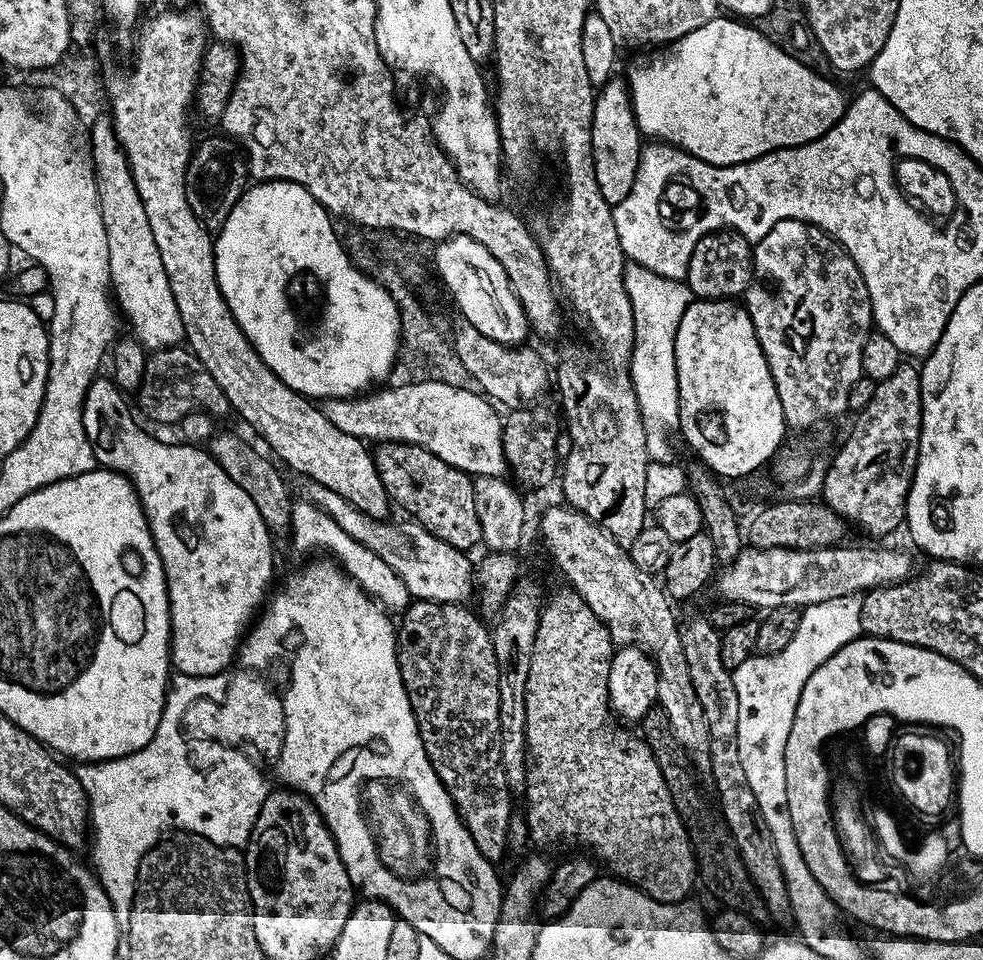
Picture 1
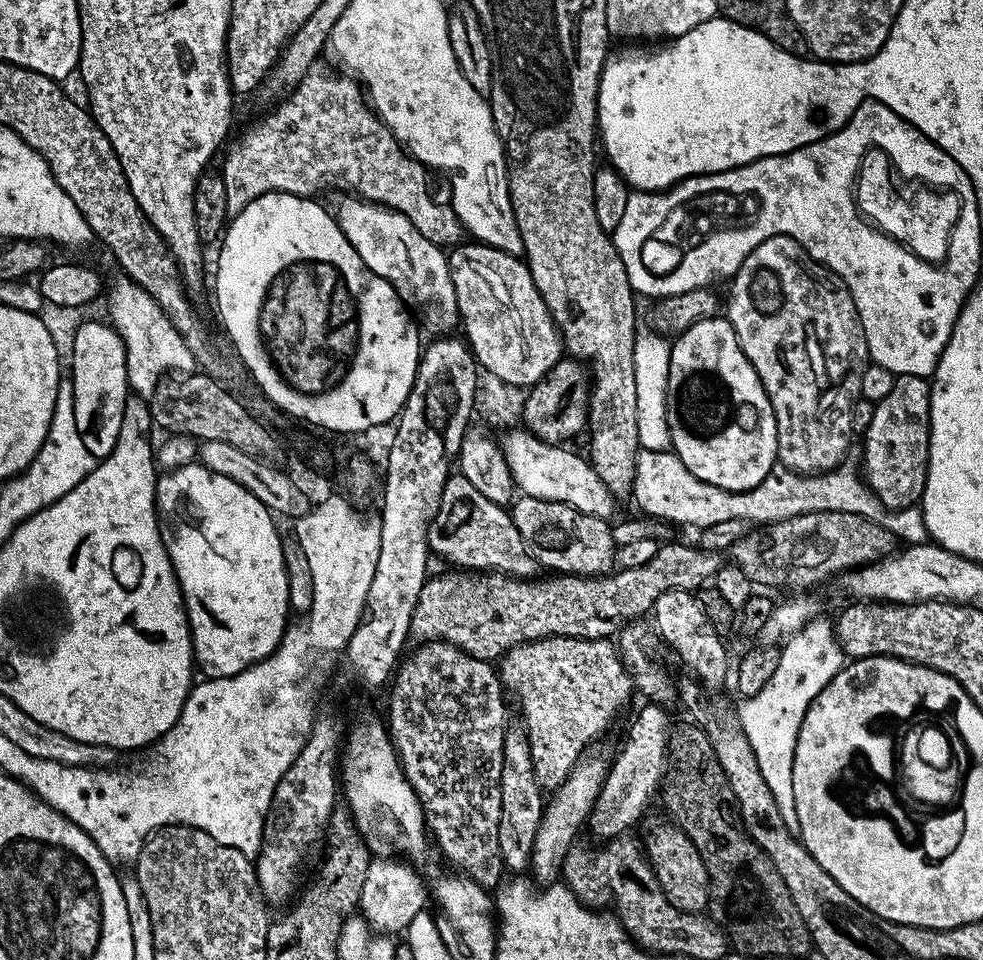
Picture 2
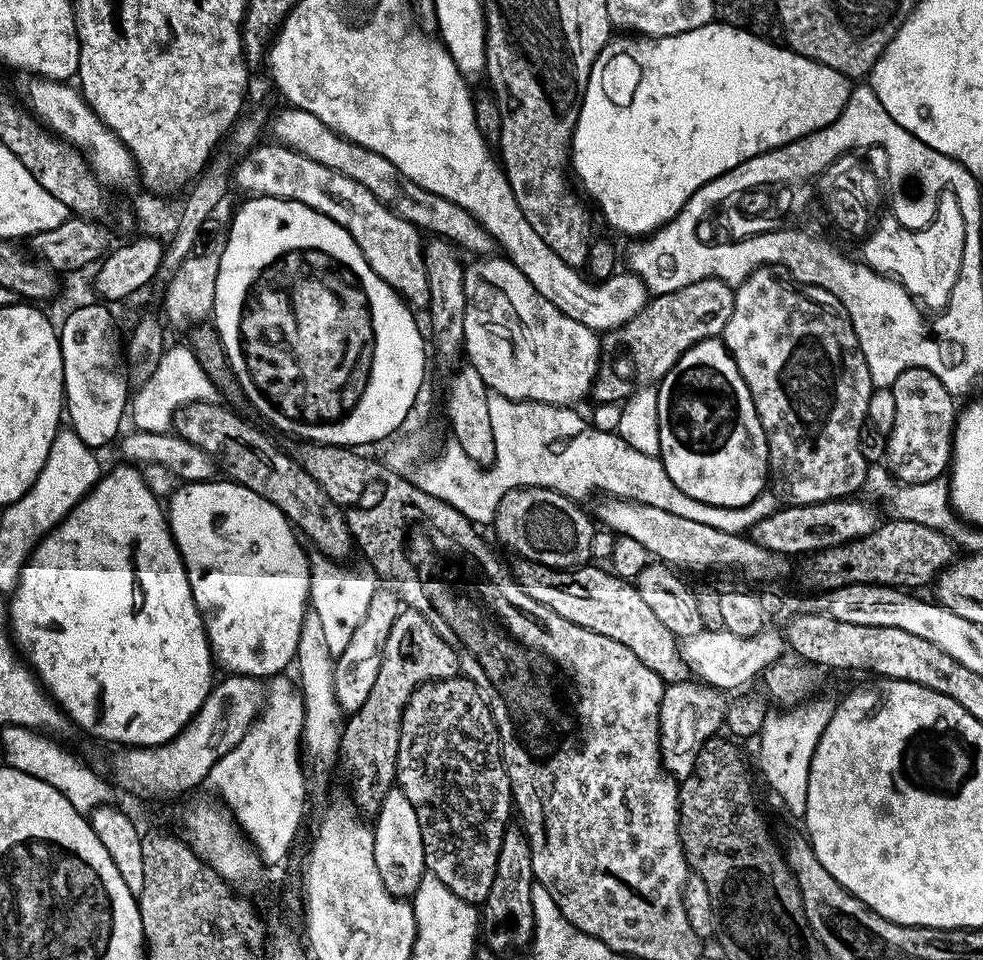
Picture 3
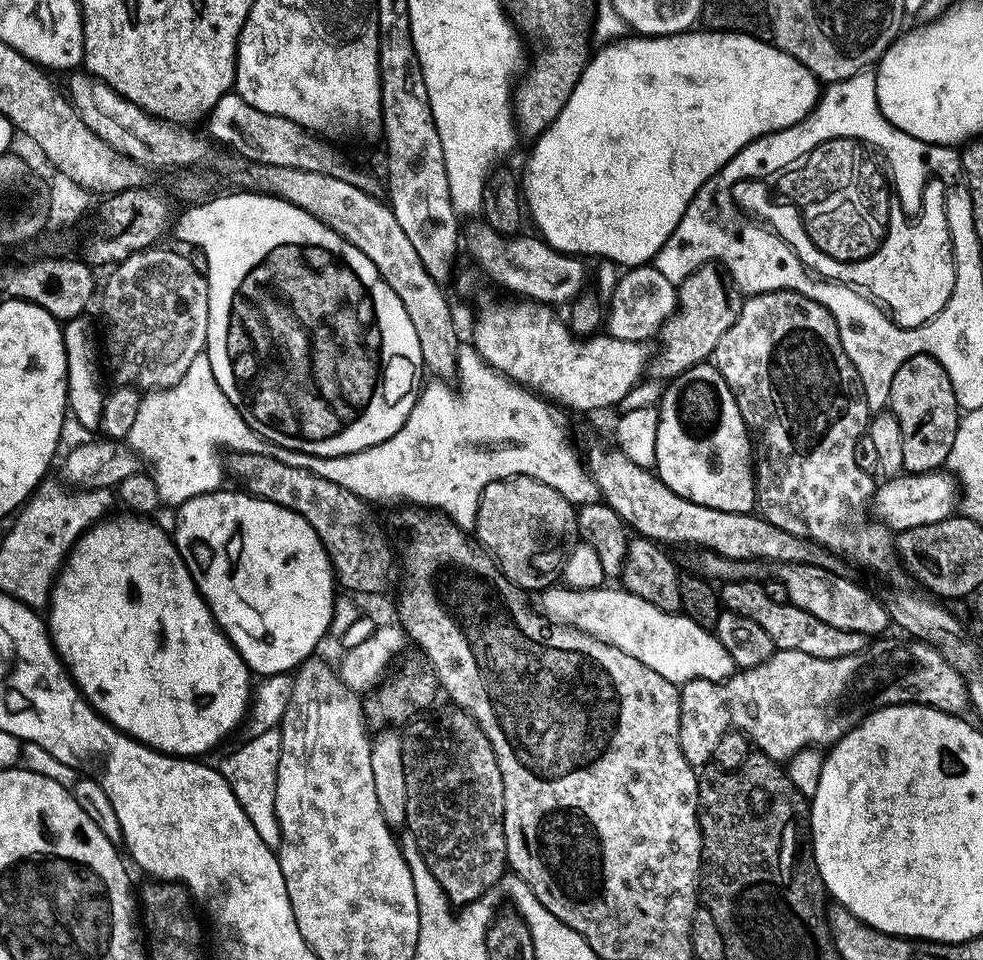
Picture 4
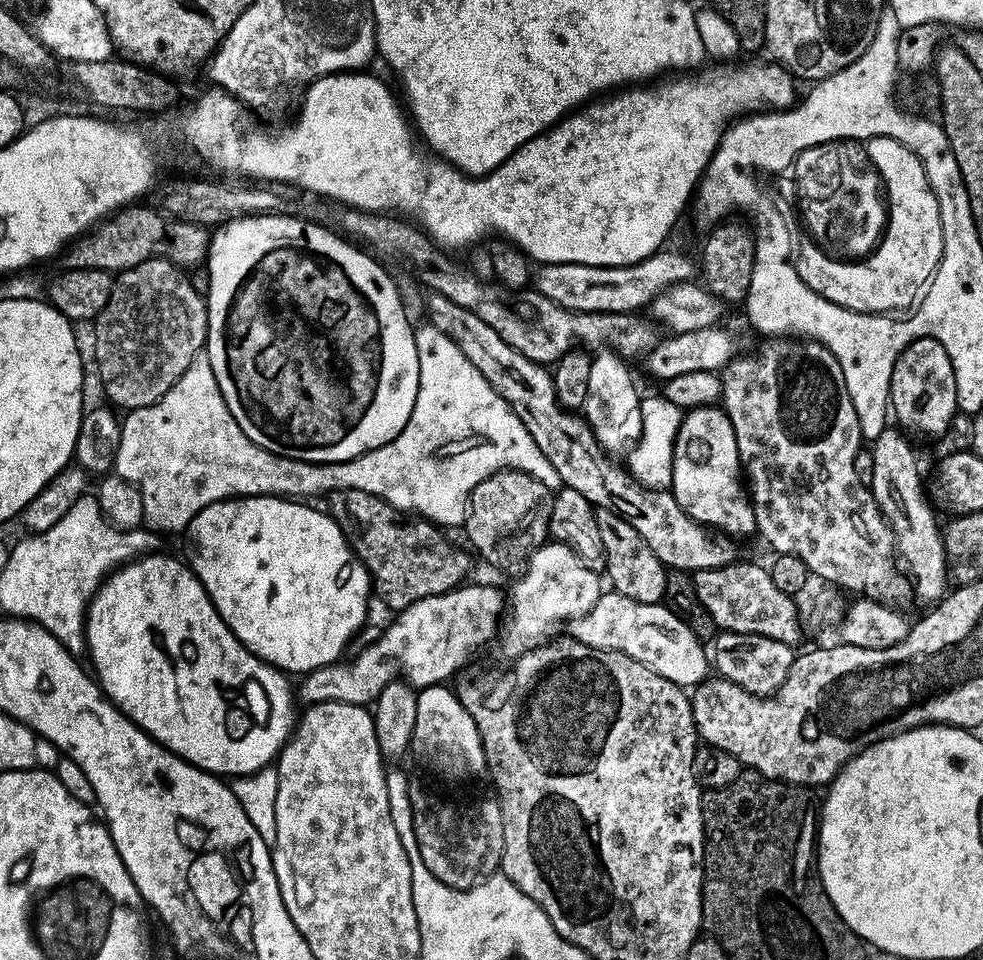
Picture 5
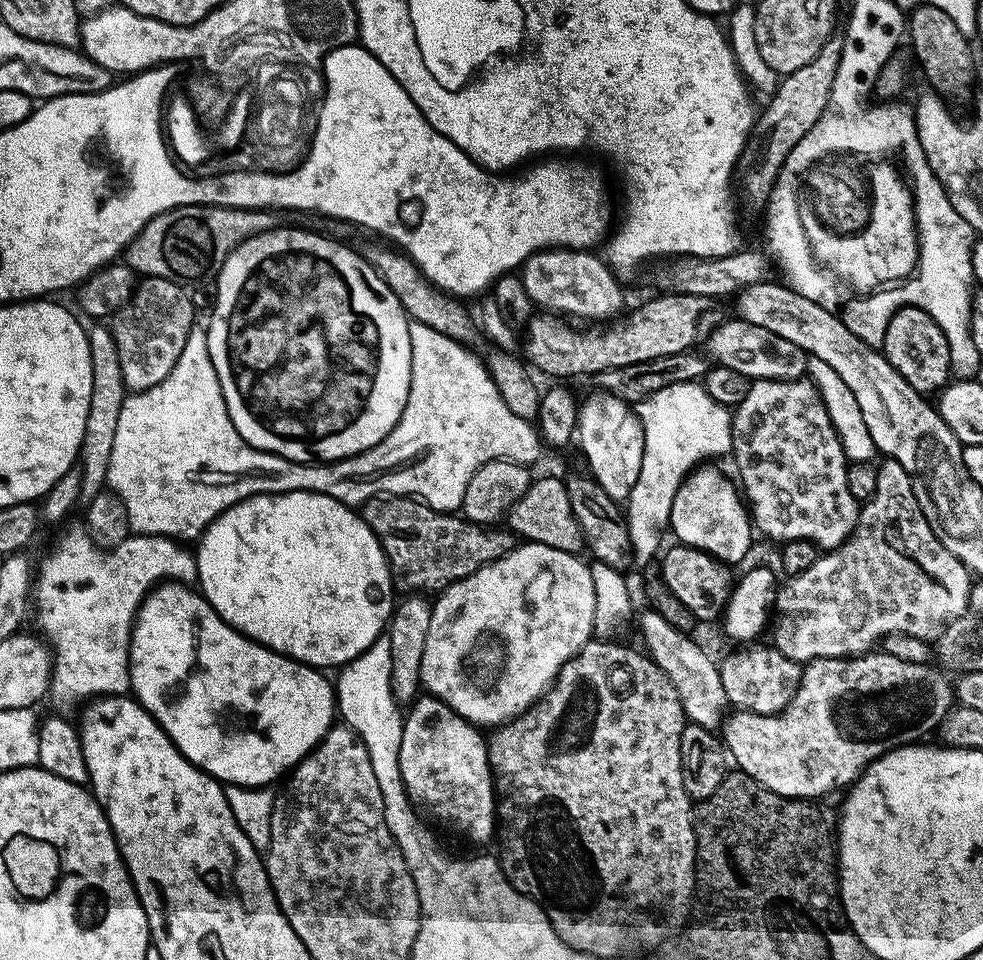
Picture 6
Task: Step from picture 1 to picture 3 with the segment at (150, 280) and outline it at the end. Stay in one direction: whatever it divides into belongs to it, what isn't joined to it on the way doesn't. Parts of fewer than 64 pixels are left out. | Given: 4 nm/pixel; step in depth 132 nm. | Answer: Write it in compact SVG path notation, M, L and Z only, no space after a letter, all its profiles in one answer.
M169 347L162 353L154 374L147 379L145 385L135 389L131 397L130 413L132 412L133 425L142 431L167 433L172 427L174 414L182 406L203 400L215 401L217 396L218 390L210 382L206 370L202 370L191 347Z

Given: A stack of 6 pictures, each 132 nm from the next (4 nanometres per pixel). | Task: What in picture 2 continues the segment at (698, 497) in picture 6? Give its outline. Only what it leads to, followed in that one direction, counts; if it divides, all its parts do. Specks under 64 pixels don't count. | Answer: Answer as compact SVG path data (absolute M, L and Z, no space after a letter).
M717 314L694 322L694 326L690 326L685 332L679 333L675 337L670 354L670 374L666 386L666 418L672 439L671 451L676 453L682 466L686 466L686 470L690 470L690 474L694 474L694 478L702 478L702 482L710 482L710 486L718 486L722 490L730 490L731 492L749 492L751 488L759 486L762 478L766 478L766 474L770 474L772 468L777 467L778 438L776 437L776 423L774 422L774 410L770 406L770 398L766 394L754 366L748 361L746 354L742 354L742 346L734 334L734 326L730 326L730 322L723 315Z

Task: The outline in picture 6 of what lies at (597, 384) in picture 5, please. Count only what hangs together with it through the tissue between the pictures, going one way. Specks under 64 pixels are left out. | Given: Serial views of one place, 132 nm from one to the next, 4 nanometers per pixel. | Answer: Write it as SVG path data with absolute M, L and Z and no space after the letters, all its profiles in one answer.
M598 392L579 407L576 440L600 489L617 504L625 503L638 480L645 450L645 434L635 411L617 396Z

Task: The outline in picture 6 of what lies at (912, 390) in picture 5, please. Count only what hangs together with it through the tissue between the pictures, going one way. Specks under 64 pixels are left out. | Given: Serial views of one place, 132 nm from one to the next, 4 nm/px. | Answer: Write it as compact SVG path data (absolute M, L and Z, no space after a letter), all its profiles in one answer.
M899 308L886 326L884 357L922 394L935 393L949 383L954 353L950 350L946 334L921 308Z

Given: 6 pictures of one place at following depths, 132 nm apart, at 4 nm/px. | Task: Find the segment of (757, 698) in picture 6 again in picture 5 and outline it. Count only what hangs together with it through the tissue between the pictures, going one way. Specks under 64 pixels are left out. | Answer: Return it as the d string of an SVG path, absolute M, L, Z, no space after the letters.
M717 631L710 644L710 664L716 668L721 677L746 690L755 696L771 696L786 682L786 674L790 674L790 666L794 659L794 648L791 644L783 644L774 638L759 636L753 632Z

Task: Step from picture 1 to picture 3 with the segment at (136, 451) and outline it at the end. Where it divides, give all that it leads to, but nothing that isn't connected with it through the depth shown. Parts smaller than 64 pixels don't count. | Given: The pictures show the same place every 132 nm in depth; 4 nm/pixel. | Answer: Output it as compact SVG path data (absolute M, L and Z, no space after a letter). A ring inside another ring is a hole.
M97 302L92 305L82 306L78 310L74 310L69 316L64 316L62 322L58 328L58 335L60 337L60 353L62 354L62 362L64 363L64 403L66 405L67 419L72 419L70 424L71 431L78 434L78 438L82 438L82 442L86 442L86 446L93 450L100 450L107 440L115 441L118 433L116 431L120 428L120 408L127 409L130 404L130 387L127 380L127 374L125 372L125 353L122 351L122 338L120 342L120 336L116 333L116 320L112 317L113 310L107 303ZM213 478L208 481L198 481L196 483L181 483L172 492L166 504L166 515L168 517L168 528L172 532L172 540L176 544L176 549L180 551L180 556L184 560L184 569L190 582L190 590L194 594L194 602L200 611L200 617L204 623L204 632L208 635L208 644L212 648L212 658L217 665L220 664L225 669L225 673L231 675L255 676L259 678L271 678L281 675L285 671L284 667L291 665L296 659L296 647L298 646L298 630L301 629L302 618L310 606L310 593L313 591L310 586L310 563L309 553L304 553L301 537L287 518L262 494L254 494L246 486L235 483L227 478Z

